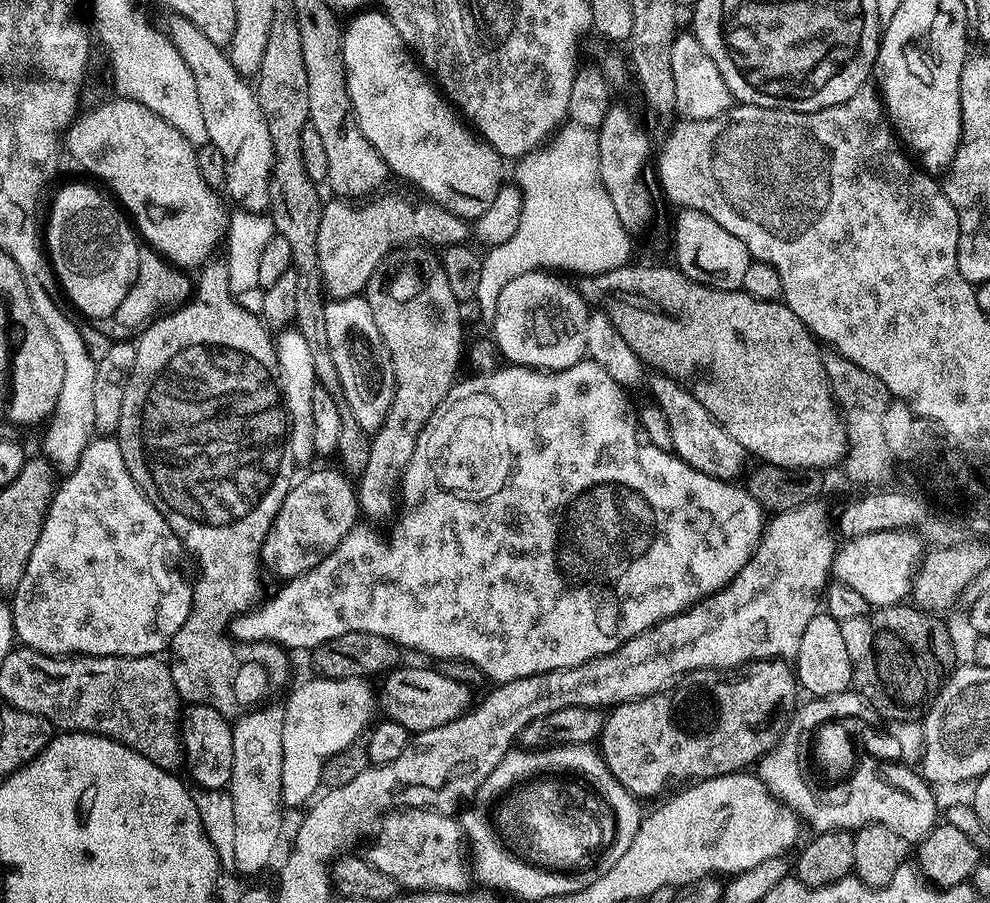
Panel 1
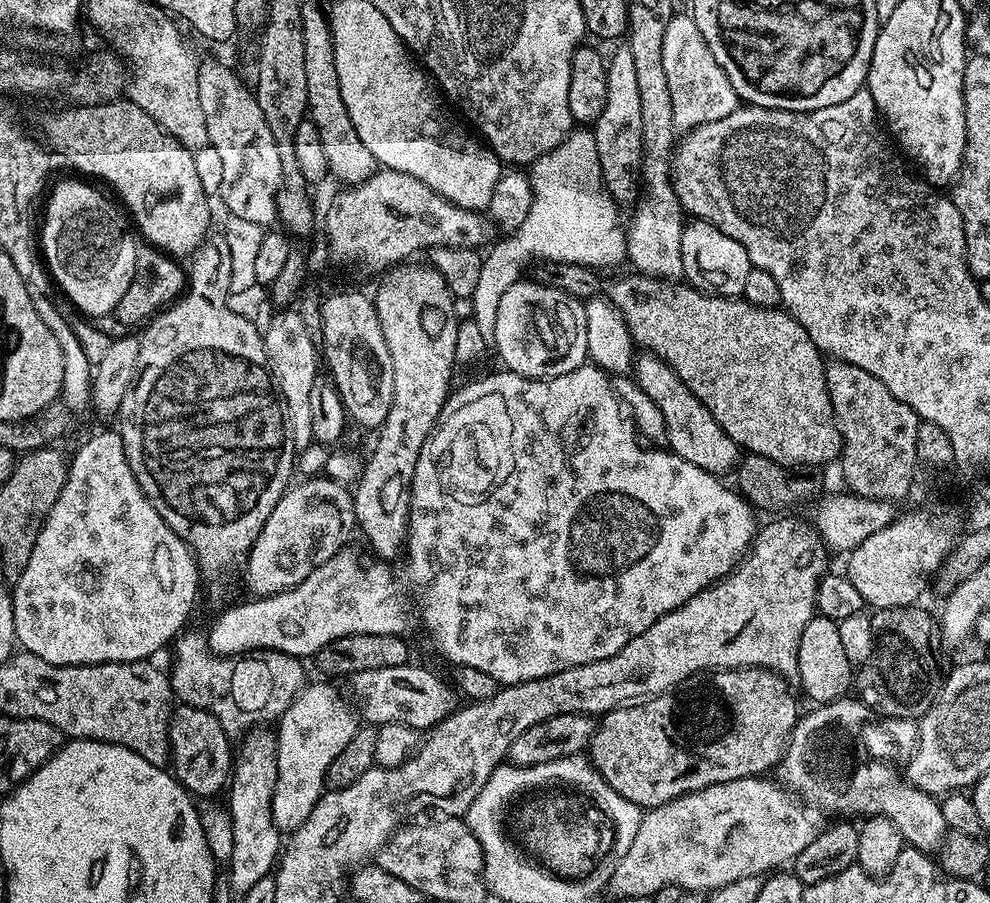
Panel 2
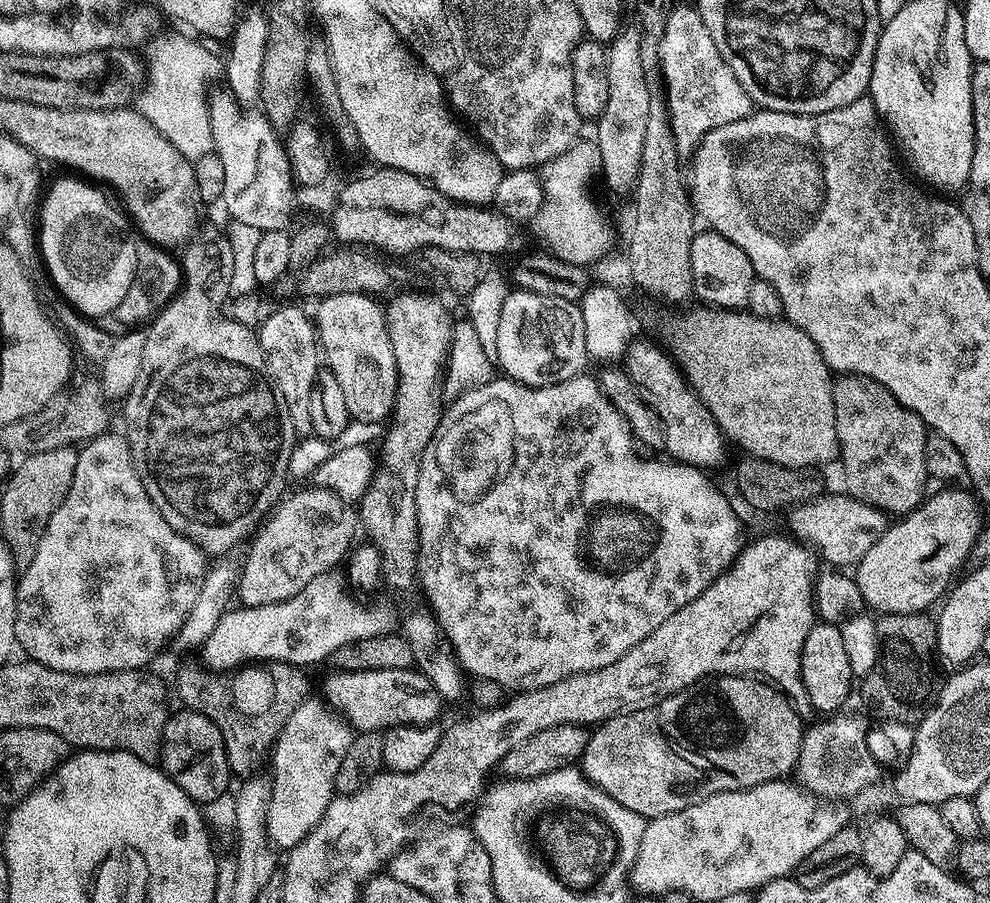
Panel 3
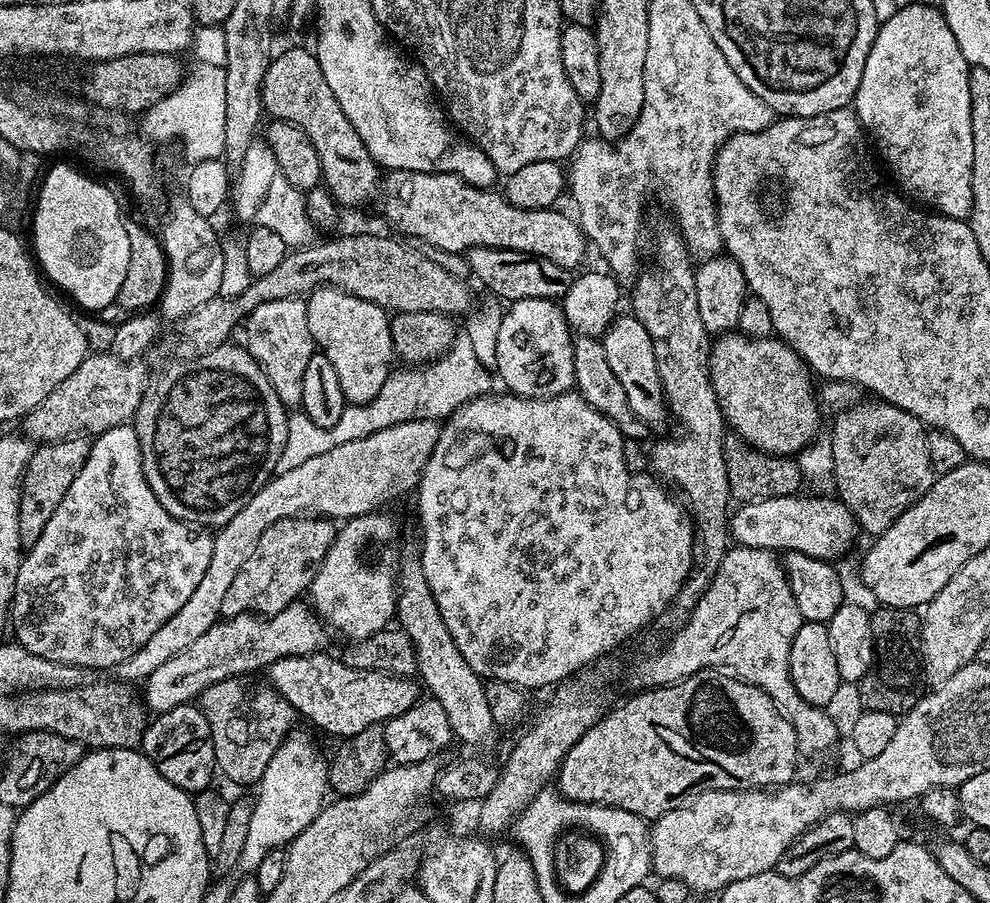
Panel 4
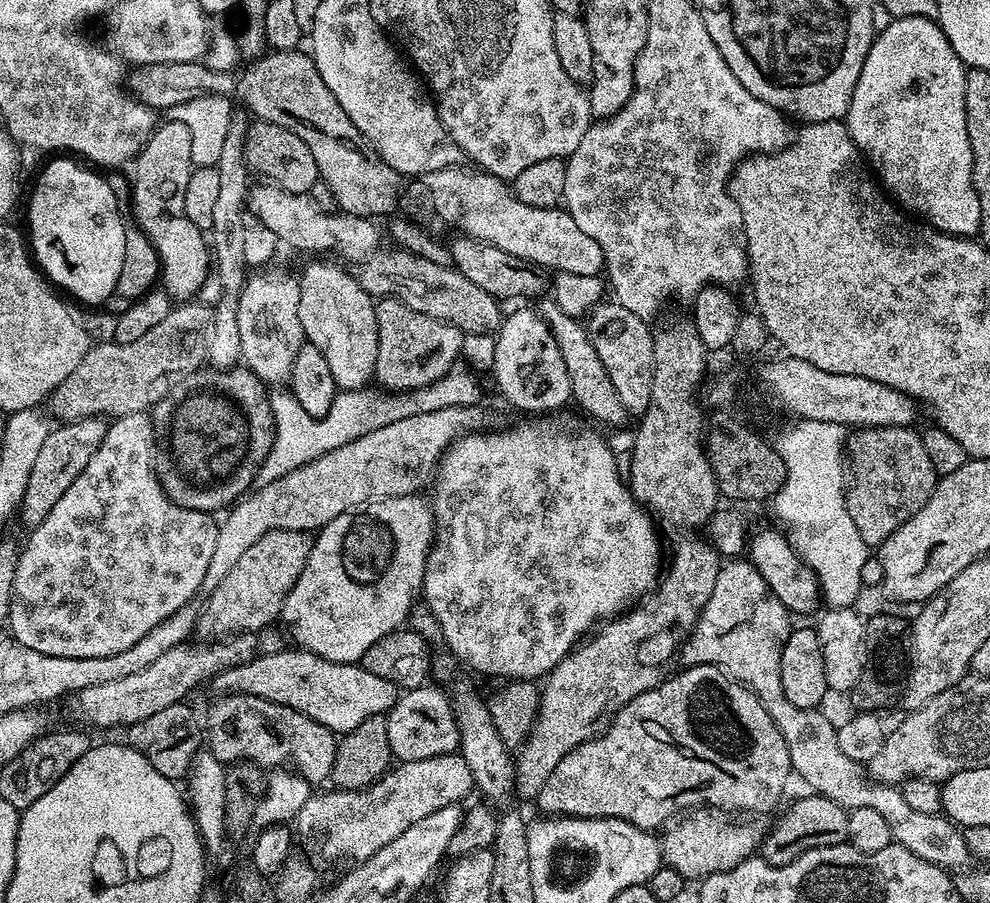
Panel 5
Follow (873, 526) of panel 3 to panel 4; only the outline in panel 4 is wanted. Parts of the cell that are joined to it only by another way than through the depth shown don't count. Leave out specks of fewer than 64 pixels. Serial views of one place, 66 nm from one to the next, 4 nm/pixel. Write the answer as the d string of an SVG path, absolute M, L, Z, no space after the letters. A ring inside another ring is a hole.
M783 495L762 502L739 505L729 517L731 539L741 547L765 548L768 551L798 551L829 562L848 551L858 533L856 516L837 497Z

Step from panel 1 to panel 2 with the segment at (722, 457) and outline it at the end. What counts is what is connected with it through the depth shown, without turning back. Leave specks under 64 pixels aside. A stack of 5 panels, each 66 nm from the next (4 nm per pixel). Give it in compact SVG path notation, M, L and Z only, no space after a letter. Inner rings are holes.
M651 354L637 355L634 379L641 390L654 398L654 406L662 410L662 418L666 418L667 447L671 451L718 477L723 477L724 472L731 473L737 467L742 456L740 445L733 442L722 426L718 426L714 414L702 406L700 399L680 381L670 365Z

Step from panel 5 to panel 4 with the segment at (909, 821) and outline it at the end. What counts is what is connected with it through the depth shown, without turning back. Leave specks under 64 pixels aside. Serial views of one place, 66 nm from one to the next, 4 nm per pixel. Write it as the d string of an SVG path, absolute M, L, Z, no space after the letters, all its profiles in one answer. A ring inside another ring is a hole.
M729 547L716 568L716 573L712 575L708 589L700 595L694 610L689 612L681 623L684 625L669 638L668 645L653 660L640 660L629 670L628 684L632 690L664 688L667 684L676 684L680 680L690 678L704 668L727 670L731 675L745 680L747 684L758 686L763 692L770 694L774 706L778 706L778 710L788 719L790 726L794 726L801 757L820 756L832 747L832 751L837 747L836 724L832 721L831 711L810 706L810 702L806 702L806 698L798 694L790 678L790 648L794 636L805 623L788 584L788 575L777 553L765 548Z

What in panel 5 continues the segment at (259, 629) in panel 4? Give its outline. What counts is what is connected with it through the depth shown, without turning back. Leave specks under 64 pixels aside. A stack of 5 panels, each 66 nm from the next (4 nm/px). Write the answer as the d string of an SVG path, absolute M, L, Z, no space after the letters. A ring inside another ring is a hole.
M237 634L215 642L196 642L200 644L193 648L188 648L187 643L180 644L174 650L166 650L162 658L150 662L146 670L137 670L135 674L118 678L115 682L106 682L102 686L90 686L90 690L67 697L68 712L80 723L77 725L89 729L137 724L150 718L150 714L158 714L158 710L166 710L166 706L187 701L187 696L199 684L207 685L222 670L250 662L261 651L260 638L256 634Z

